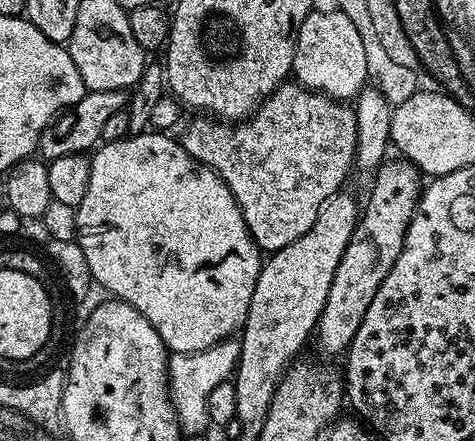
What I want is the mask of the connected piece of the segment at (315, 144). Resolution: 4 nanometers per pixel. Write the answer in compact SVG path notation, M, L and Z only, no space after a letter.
M284 83L279 88L274 89L268 97L265 98L262 105L251 114L250 117L235 123L220 123L218 120L212 119L207 115L196 116L196 121L184 131L181 136L181 144L185 151L189 151L189 155L193 159L202 161L208 165L210 169L214 169L219 174L229 191L235 197L235 201L239 204L241 215L247 224L247 230L251 233L256 245L260 250L266 251L268 254L276 253L281 247L285 247L289 243L293 243L293 239L301 239L301 235L305 235L305 231L309 231L309 227L313 227L313 223L317 219L317 215L321 211L321 207L334 193L340 192L344 188L343 180L347 177L347 172L352 172L355 163L355 148L357 147L357 119L355 118L354 108L350 104L337 101L329 97L323 96L321 93L314 93L312 89L304 89L298 83Z

